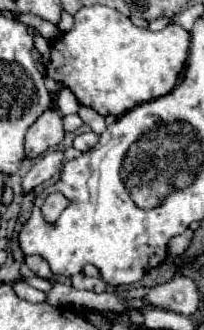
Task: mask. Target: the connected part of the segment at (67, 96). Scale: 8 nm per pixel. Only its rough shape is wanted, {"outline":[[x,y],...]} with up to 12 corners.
{"outline":[[63,88],[56,107],[62,116],[78,112],[79,102]]}

